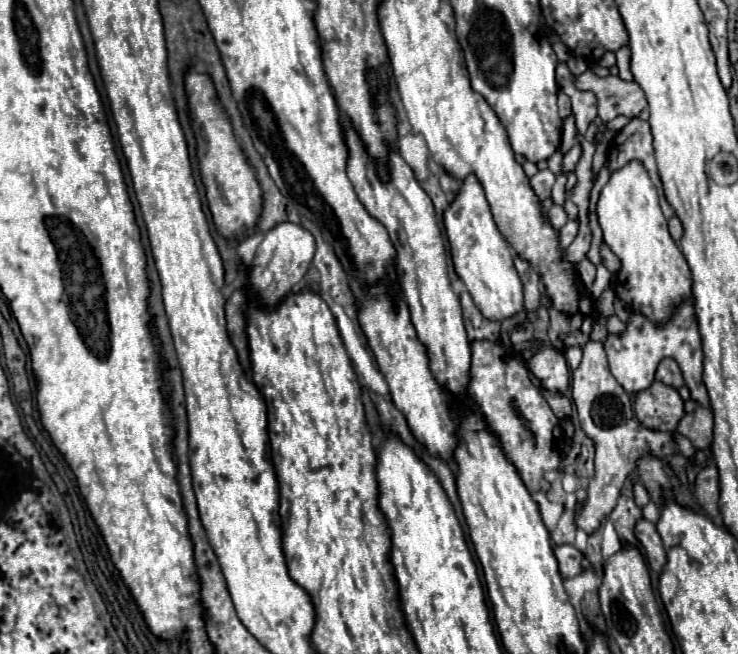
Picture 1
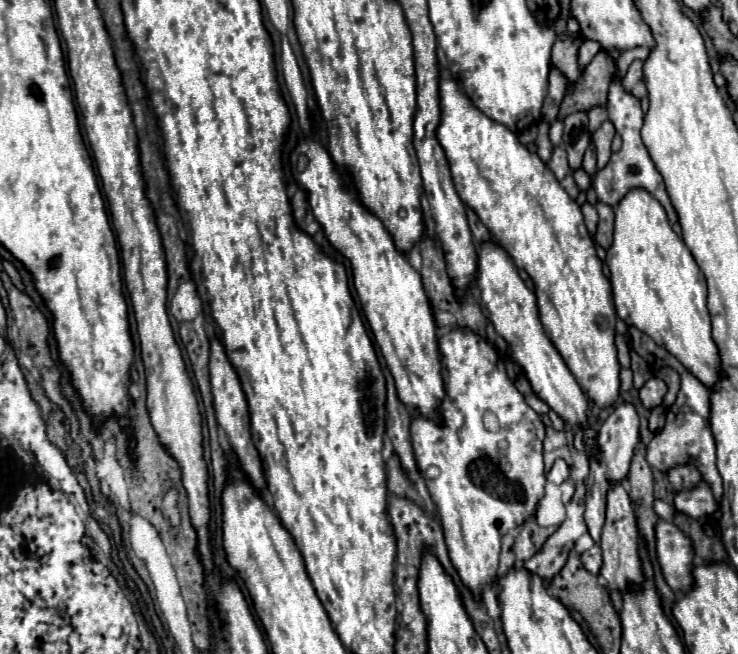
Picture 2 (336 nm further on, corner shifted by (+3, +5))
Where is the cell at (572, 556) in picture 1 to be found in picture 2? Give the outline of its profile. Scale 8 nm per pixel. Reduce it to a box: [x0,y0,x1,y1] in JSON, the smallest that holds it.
[580,544,602,574]

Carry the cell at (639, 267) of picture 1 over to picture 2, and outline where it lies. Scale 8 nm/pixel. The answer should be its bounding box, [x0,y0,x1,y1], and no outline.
[606,188,720,388]

